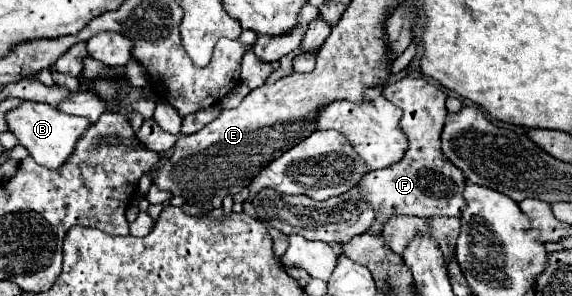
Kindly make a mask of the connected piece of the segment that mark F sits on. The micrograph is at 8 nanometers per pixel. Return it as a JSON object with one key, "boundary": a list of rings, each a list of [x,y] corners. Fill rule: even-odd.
{"boundary":[[[405,77],[397,83],[383,87],[383,95],[393,105],[403,109],[401,129],[409,137],[409,149],[399,163],[387,169],[371,171],[359,181],[363,197],[371,203],[371,207],[377,213],[377,223],[373,223],[369,233],[381,233],[385,219],[389,219],[391,215],[415,215],[427,219],[437,215],[459,217],[465,207],[465,179],[463,173],[451,163],[447,163],[447,159],[441,153],[441,129],[447,117],[445,91],[441,91],[425,79]]]}

